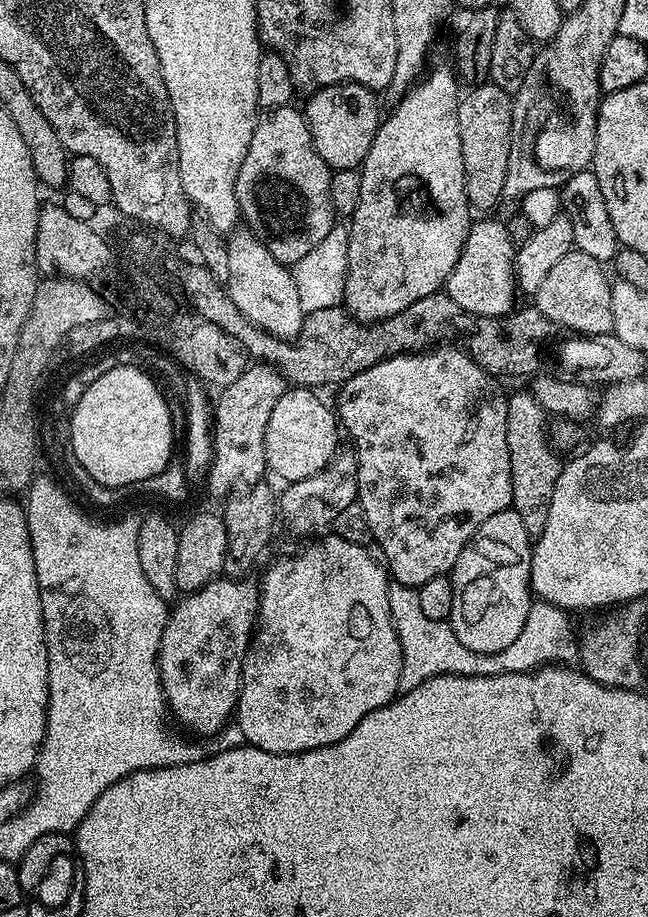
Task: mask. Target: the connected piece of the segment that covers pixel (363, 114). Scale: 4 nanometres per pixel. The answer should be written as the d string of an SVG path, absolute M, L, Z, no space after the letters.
M350 83L319 88L307 97L308 105L303 105L302 111L308 119L314 146L329 168L359 169L363 165L382 119L382 111L376 105L376 96L373 89Z

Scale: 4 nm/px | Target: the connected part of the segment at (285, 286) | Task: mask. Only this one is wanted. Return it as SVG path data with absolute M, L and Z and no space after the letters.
M247 226L237 227L226 243L230 254L230 278L226 287L230 298L234 298L234 306L254 326L283 340L294 340L302 330L306 313L302 302L298 302L298 286L294 286L289 265L280 264Z

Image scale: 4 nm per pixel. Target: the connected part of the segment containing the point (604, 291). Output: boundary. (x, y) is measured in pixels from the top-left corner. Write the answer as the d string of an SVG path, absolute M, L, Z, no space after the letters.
M578 251L566 255L546 274L534 293L534 306L550 322L582 336L606 336L612 332L614 314L610 310L613 281L604 273L605 265Z

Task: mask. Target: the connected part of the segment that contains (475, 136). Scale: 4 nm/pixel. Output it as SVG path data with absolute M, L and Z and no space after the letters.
M477 84L463 97L458 110L458 122L462 134L462 162L468 203L477 213L488 214L496 203L501 203L506 183L506 166L510 162L512 141L513 97L496 84Z

